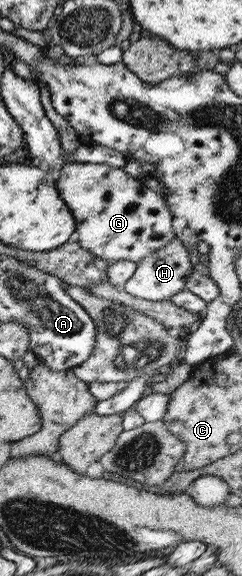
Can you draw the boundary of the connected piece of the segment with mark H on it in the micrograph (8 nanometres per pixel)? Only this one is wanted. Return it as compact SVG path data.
M172 239L163 248L139 262L139 268L124 282L124 291L146 301L167 301L170 296L184 289L186 278L193 272L191 266L181 241Z

